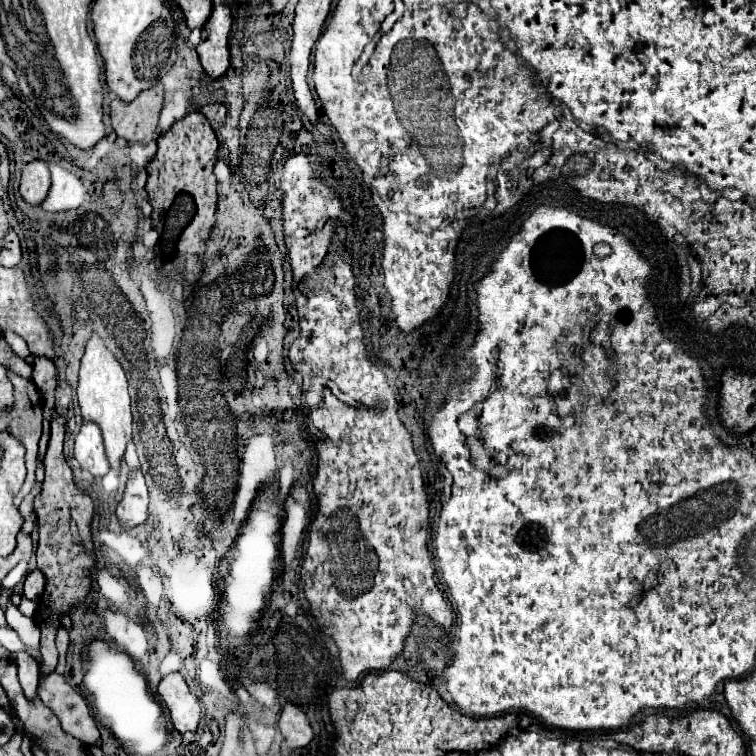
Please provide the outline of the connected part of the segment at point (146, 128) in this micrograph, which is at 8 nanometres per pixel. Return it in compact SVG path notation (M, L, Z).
M163 82L143 90L133 102L115 98L111 102L111 122L117 136L129 142L151 142L163 108Z

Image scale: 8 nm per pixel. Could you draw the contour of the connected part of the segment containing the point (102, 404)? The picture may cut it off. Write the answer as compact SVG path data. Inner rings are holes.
M93 332L87 342L85 354L81 358L77 398L79 398L81 416L97 422L103 432L105 452L107 452L111 468L119 468L125 446L131 440L131 398L129 398L127 388L129 388L129 384L127 384L127 376L125 376L121 364L117 362L113 352L109 352L109 348L103 344L101 336L97 332Z

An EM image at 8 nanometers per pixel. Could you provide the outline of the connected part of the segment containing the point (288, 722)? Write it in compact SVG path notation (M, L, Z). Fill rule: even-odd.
M295 704L283 706L279 718L279 730L291 748L305 748L313 740L313 728L309 724L309 718Z

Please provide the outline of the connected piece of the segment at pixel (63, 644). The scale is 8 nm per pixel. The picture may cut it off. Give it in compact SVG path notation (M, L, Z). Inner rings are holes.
M59 628L55 641L57 650L59 650L59 661L55 671L64 674L66 672L66 655L69 648L69 632L65 628Z

